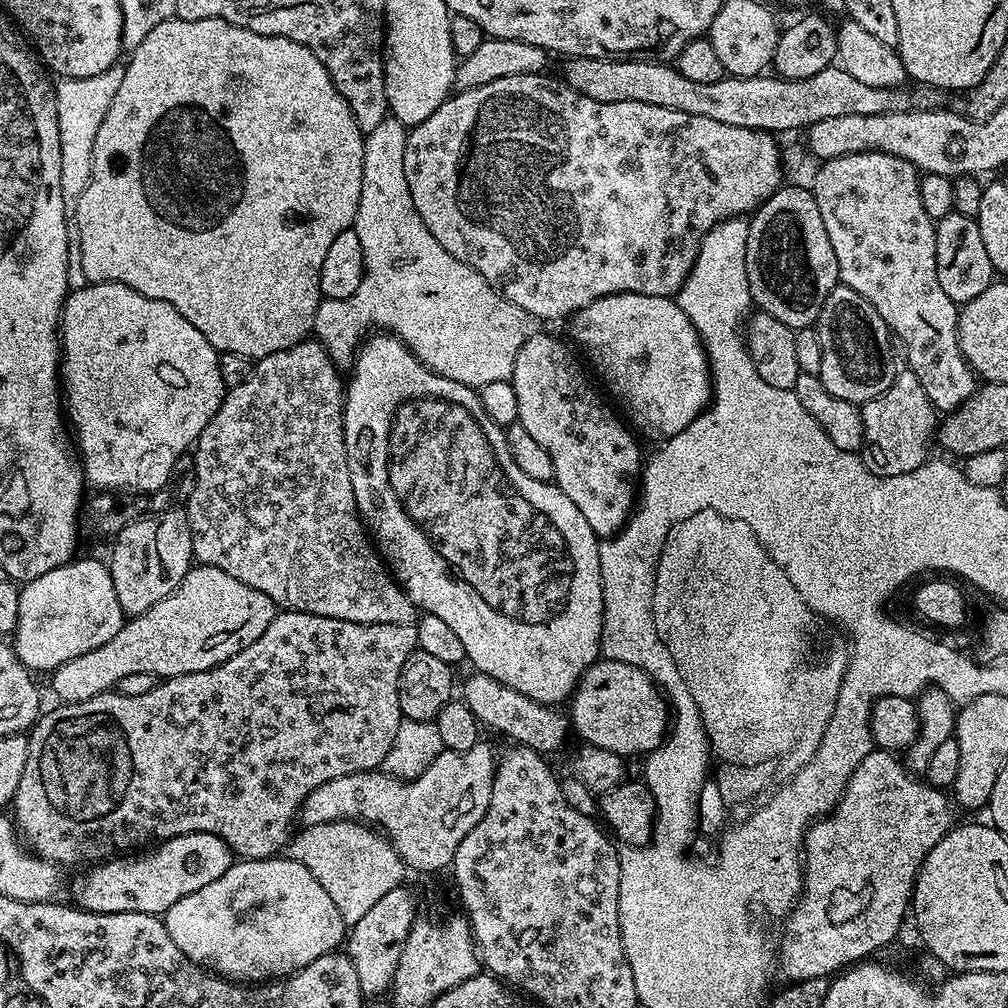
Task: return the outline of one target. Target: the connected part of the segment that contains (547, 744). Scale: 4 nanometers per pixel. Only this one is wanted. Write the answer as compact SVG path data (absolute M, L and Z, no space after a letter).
M471 673L471 677L465 682L461 697L465 704L470 706L471 712L476 716L483 727L488 727L500 734L508 736L513 743L520 746L533 749L539 752L541 755L549 755L548 752L556 751L564 742L566 736L571 731L571 721L569 717L564 713L560 714L560 710L544 705L542 703L534 702L532 698L526 697L524 694L519 694L518 691L512 690L504 683L498 682L494 678L490 678L489 675L482 675L480 673Z

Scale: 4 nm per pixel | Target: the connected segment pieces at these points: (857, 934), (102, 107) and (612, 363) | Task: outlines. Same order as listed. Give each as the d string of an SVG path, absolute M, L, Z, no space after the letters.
M874 750L870 754L866 754L866 758L862 758L862 762L858 762L854 774L848 779L848 785L845 786L836 807L827 816L817 818L808 825L808 830L804 833L802 849L804 888L800 892L800 899L796 901L796 907L788 913L783 921L784 933L780 936L780 944L778 940L778 972L779 975L781 972L785 976L785 981L795 982L824 976L831 977L849 966L867 961L880 947L886 946L900 936L898 934L900 927L904 924L904 915L907 917L910 912L912 890L916 883L916 874L920 870L920 864L926 858L926 854L930 854L930 850L934 850L934 846L938 846L940 839L953 828L952 808L954 809L954 804L945 789L936 788L933 784L929 784L927 779L917 778L901 761L899 764L896 760L899 759L893 753L883 750Z
M117 66L102 70L102 74L94 74L94 78L60 78L54 84L58 110L58 142L62 150L62 202L66 214L68 259L72 262L79 262L82 258L76 211L78 198L82 198L82 190L86 190L86 182L90 182L94 138L98 138L98 126L102 126L102 118L106 118L106 110L110 110L110 102L114 102L114 94L118 94L118 86L122 86L123 73L123 67Z
M633 292L614 294L590 302L590 306L571 317L570 324L573 338L588 351L587 363L592 363L597 374L604 379L607 395L628 411L627 419L633 429L644 431L648 436L667 438L686 430L686 426L709 407L712 373L708 367L708 353L690 318L686 318L675 299Z

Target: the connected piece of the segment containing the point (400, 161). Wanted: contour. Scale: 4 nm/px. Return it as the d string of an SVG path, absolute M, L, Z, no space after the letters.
M389 114L364 137L362 198L358 202L354 225L364 255L362 282L358 282L358 290L354 290L348 300L321 303L312 323L312 332L337 366L351 365L358 345L376 329L398 336L427 368L454 382L479 390L490 382L511 380L514 362L524 343L533 335L534 318L522 310L522 306L514 306L514 302L496 291L482 274L466 266L466 262L458 262L454 254L446 254L446 250L438 246L438 238L426 230L426 222L422 222L417 214L406 182L404 155L408 133L409 129Z

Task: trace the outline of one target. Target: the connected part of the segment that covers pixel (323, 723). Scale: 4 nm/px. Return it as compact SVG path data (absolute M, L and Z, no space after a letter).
M280 610L270 626L266 626L266 630L262 630L262 634L254 638L250 646L210 670L167 677L163 682L157 683L156 688L137 697L126 697L120 692L109 690L94 698L86 698L86 702L61 703L56 706L60 708L53 712L45 711L30 729L26 770L22 770L22 782L18 782L18 790L10 805L19 835L41 860L51 860L57 866L80 864L83 860L103 862L155 845L161 840L195 832L222 838L222 842L226 842L237 857L246 860L266 860L283 853L294 832L292 820L294 824L302 802L311 792L318 790L322 782L330 782L355 772L370 772L383 765L386 754L390 754L390 746L394 746L394 734L398 734L402 719L402 666L415 651L415 623L359 624L329 616L316 616L313 612Z

